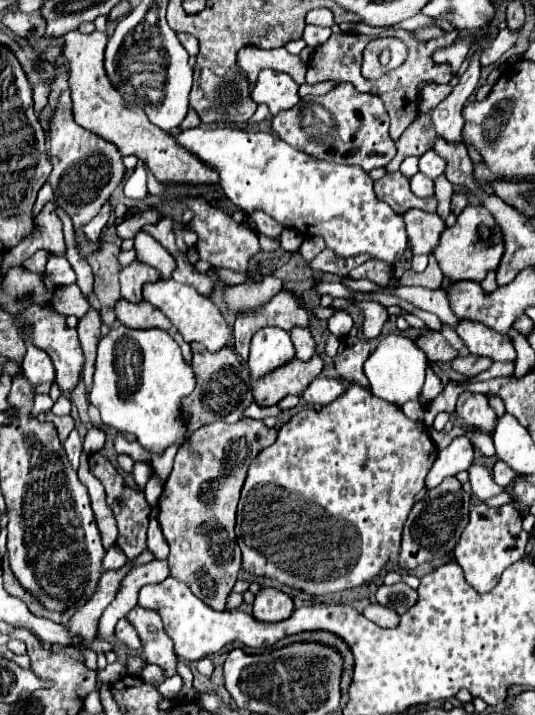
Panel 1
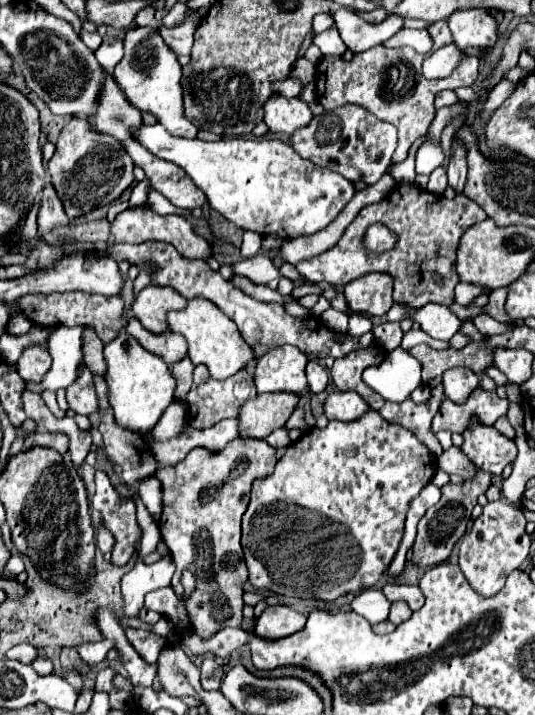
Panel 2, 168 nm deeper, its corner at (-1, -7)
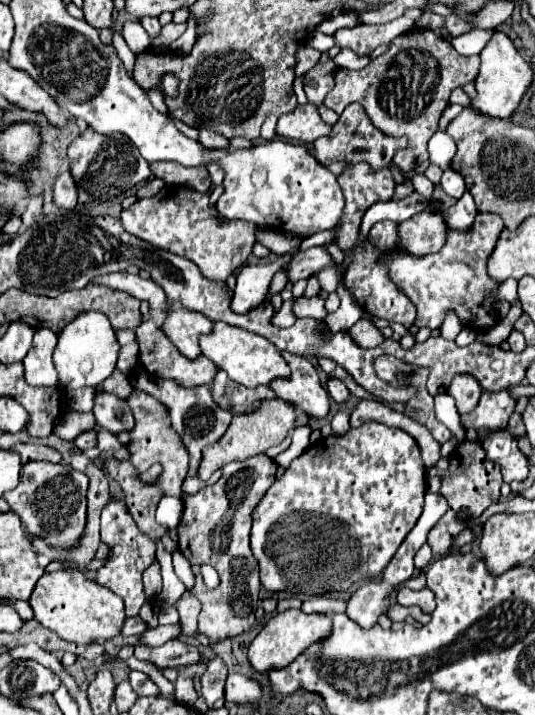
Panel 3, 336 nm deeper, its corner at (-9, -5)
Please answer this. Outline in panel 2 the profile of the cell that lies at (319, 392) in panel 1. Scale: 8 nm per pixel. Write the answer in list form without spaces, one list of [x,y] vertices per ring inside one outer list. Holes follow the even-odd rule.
[[[333,392],[325,402],[325,416],[329,420],[355,420],[369,412],[369,404],[357,392]]]

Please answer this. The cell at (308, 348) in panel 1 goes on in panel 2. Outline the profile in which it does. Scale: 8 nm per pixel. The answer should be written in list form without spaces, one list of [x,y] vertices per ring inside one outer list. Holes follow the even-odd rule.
[[[311,360],[307,362],[307,380],[309,380],[309,388],[313,394],[323,392],[329,384],[329,372],[323,366],[319,366],[315,360]]]

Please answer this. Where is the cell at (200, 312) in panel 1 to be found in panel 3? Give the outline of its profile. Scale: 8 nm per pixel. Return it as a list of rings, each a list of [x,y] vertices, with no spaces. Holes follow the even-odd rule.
[[[215,322],[211,334],[201,334],[199,346],[201,346],[201,352],[215,362],[217,368],[225,370],[233,382],[243,384],[247,388],[255,388],[257,384],[267,386],[271,380],[289,374],[287,364],[281,358],[281,352],[267,338],[237,326],[229,326],[225,322]]]

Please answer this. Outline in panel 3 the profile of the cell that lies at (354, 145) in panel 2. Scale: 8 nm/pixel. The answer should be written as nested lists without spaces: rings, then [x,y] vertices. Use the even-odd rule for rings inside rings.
[[[349,104],[343,114],[339,116],[339,120],[333,124],[331,134],[317,138],[313,142],[315,148],[315,158],[329,166],[331,162],[349,162],[349,164],[359,164],[359,162],[367,162],[371,166],[371,170],[381,170],[387,168],[395,156],[397,150],[407,146],[407,138],[405,136],[389,136],[383,130],[379,130],[369,116],[365,114],[361,104]]]

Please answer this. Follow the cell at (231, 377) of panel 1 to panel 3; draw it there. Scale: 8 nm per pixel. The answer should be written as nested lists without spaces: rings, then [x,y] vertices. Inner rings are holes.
[[[217,370],[215,378],[211,382],[211,396],[219,408],[223,408],[231,414],[251,412],[257,406],[257,400],[275,398],[275,394],[269,386],[245,388],[241,384],[231,382],[223,370]]]

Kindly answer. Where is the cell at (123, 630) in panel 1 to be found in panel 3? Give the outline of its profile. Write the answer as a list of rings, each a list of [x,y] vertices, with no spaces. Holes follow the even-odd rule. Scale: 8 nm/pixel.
[[[175,638],[175,640],[165,642],[159,648],[137,644],[135,646],[135,658],[149,660],[159,668],[175,668],[175,666],[187,666],[187,664],[199,662],[201,654],[199,654],[197,646],[185,644],[185,642]]]

